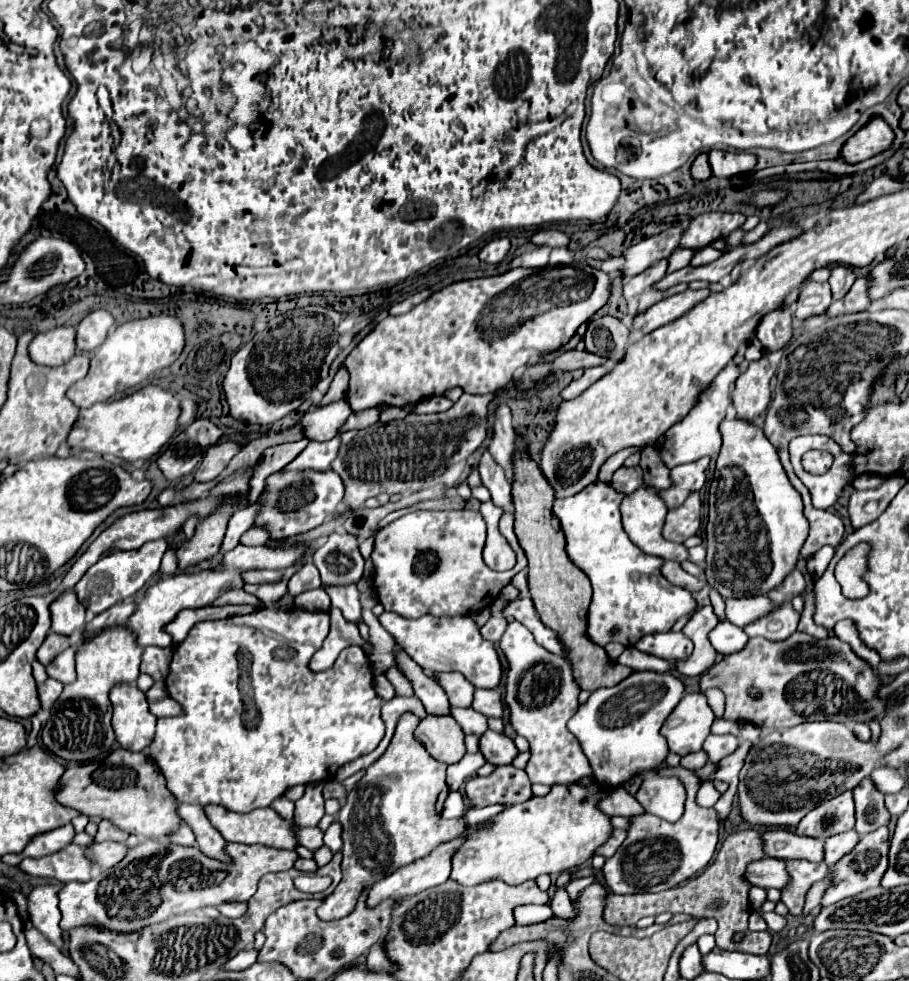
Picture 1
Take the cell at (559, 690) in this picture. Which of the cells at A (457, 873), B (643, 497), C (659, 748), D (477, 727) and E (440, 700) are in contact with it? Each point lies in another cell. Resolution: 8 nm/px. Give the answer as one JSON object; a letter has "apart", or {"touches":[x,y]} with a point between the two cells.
{"A":{"touches":[563,783]},"B":"apart","C":{"touches":[579,742]},"D":"apart","E":"apart"}

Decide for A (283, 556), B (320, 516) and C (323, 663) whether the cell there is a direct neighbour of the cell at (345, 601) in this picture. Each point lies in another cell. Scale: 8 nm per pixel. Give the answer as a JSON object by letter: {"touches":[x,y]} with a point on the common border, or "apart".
{"A":"apart","B":"apart","C":{"touches":[343,615]}}

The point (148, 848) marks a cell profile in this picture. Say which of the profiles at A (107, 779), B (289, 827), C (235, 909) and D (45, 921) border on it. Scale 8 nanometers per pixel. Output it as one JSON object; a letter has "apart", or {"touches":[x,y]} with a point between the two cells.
{"A":{"touches":[154,839]},"B":{"touches":[262,844]},"C":{"touches":[233,901]},"D":{"touches":[58,906]}}

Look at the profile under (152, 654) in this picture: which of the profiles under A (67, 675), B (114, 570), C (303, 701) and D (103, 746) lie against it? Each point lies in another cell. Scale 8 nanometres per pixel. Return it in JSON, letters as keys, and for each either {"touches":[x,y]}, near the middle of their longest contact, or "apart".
{"A":"apart","B":"apart","C":{"touches":[170,663]},"D":{"touches":[140,659]}}

